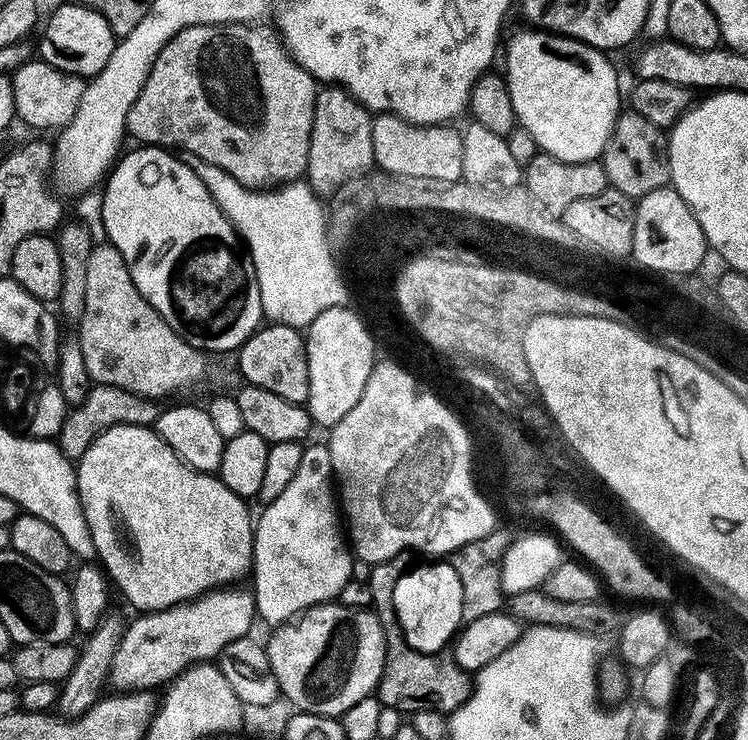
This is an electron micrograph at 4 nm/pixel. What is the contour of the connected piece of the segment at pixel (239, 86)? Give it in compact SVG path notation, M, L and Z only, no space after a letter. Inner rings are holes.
M191 24L184 28L158 54L154 66L148 72L146 82L134 102L130 106L128 126L129 137L133 136L136 142L144 146L159 146L165 150L179 150L180 152L193 152L206 162L226 170L240 184L253 190L268 190L273 186L283 186L296 181L308 171L308 151L312 137L312 123L314 122L314 102L318 91L318 81L292 58L288 49L278 39L277 33L271 27L253 26L252 24Z

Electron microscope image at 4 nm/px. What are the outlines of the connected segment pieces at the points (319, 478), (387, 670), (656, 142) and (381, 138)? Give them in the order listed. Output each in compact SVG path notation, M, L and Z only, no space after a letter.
M309 443L302 454L298 474L294 474L290 486L274 498L274 502L263 505L264 513L254 524L254 547L252 549L252 571L250 581L256 597L256 614L261 621L279 626L305 613L317 604L327 604L339 597L342 586L353 579L354 556L349 541L342 531L342 516L338 511L338 496L334 491L334 477L330 450L327 443Z
M396 626L385 627L384 638L384 673L376 687L375 695L385 709L393 708L394 711L404 714L416 711L450 714L468 701L474 687L469 673L460 671L458 665L453 662L444 664L443 655L416 652L407 644Z
M631 110L621 111L620 117L614 122L614 130L604 147L602 163L606 170L606 178L610 187L633 198L645 196L654 190L665 187L670 180L668 146L665 133L654 123L650 122L649 119Z
M376 114L372 118L372 141L374 142L375 167L390 174L402 174L407 177L430 178L434 183L450 184L461 179L463 138L448 124L412 124L401 116Z

